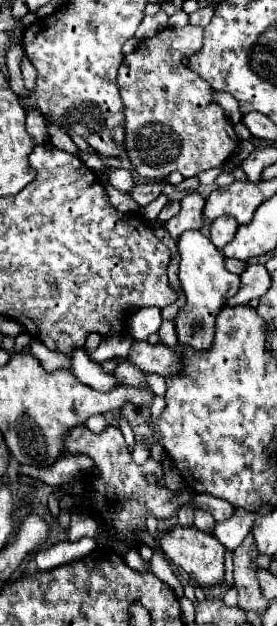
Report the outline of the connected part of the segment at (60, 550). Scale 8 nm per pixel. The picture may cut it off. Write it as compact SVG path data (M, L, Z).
M82 538L78 542L58 542L50 548L42 548L36 552L36 564L40 570L52 570L62 564L78 562L86 558L96 548L96 540Z

